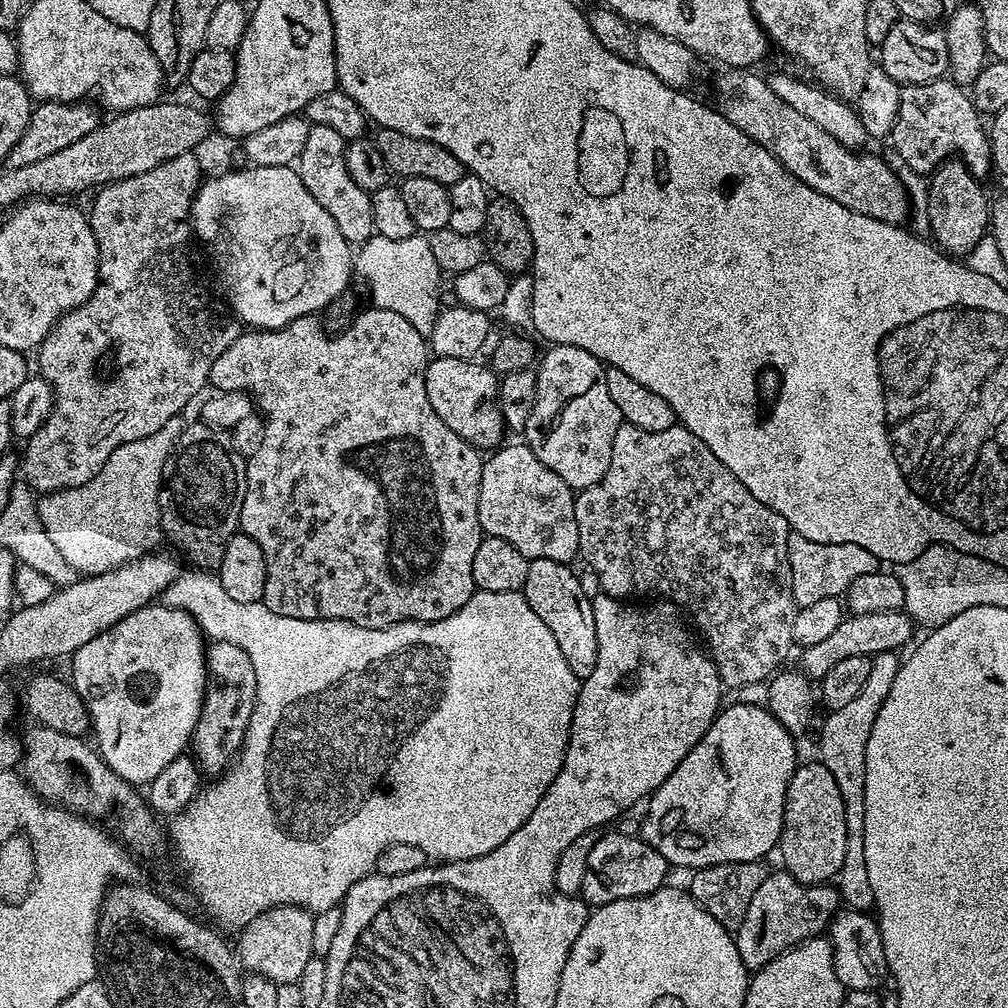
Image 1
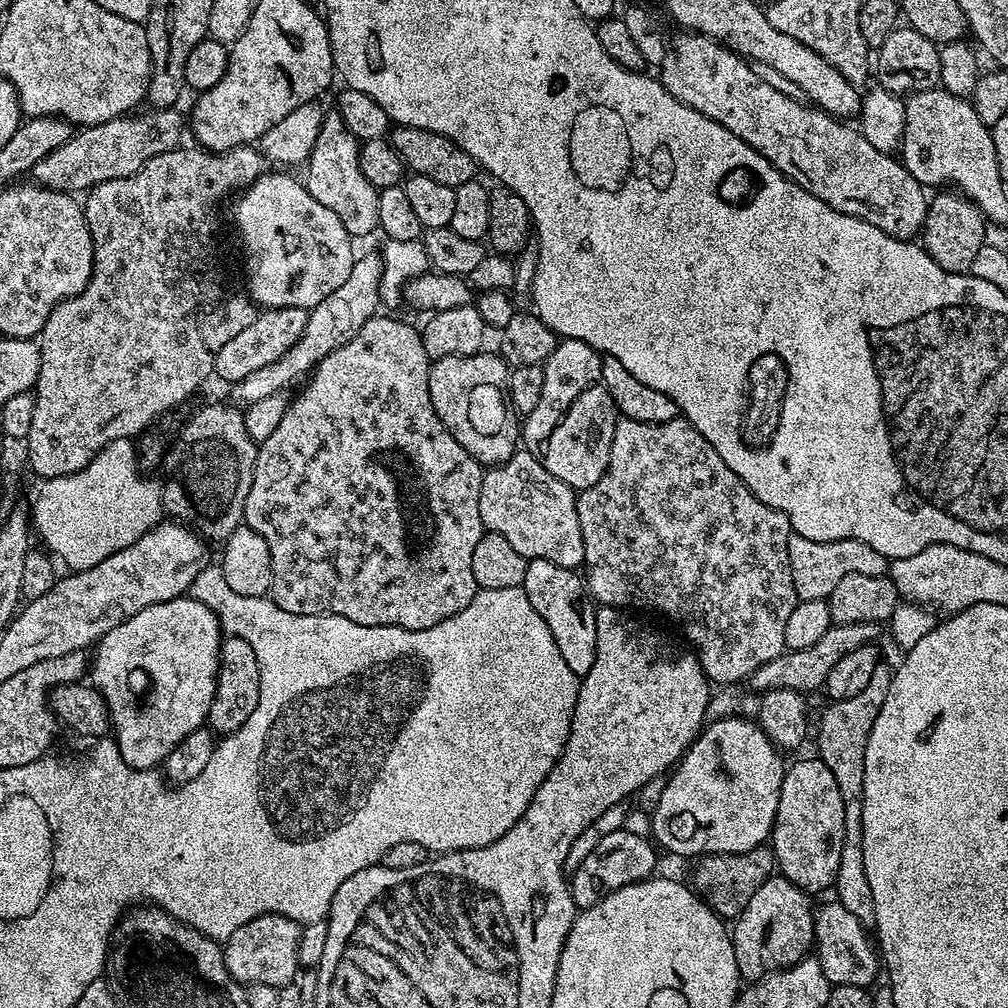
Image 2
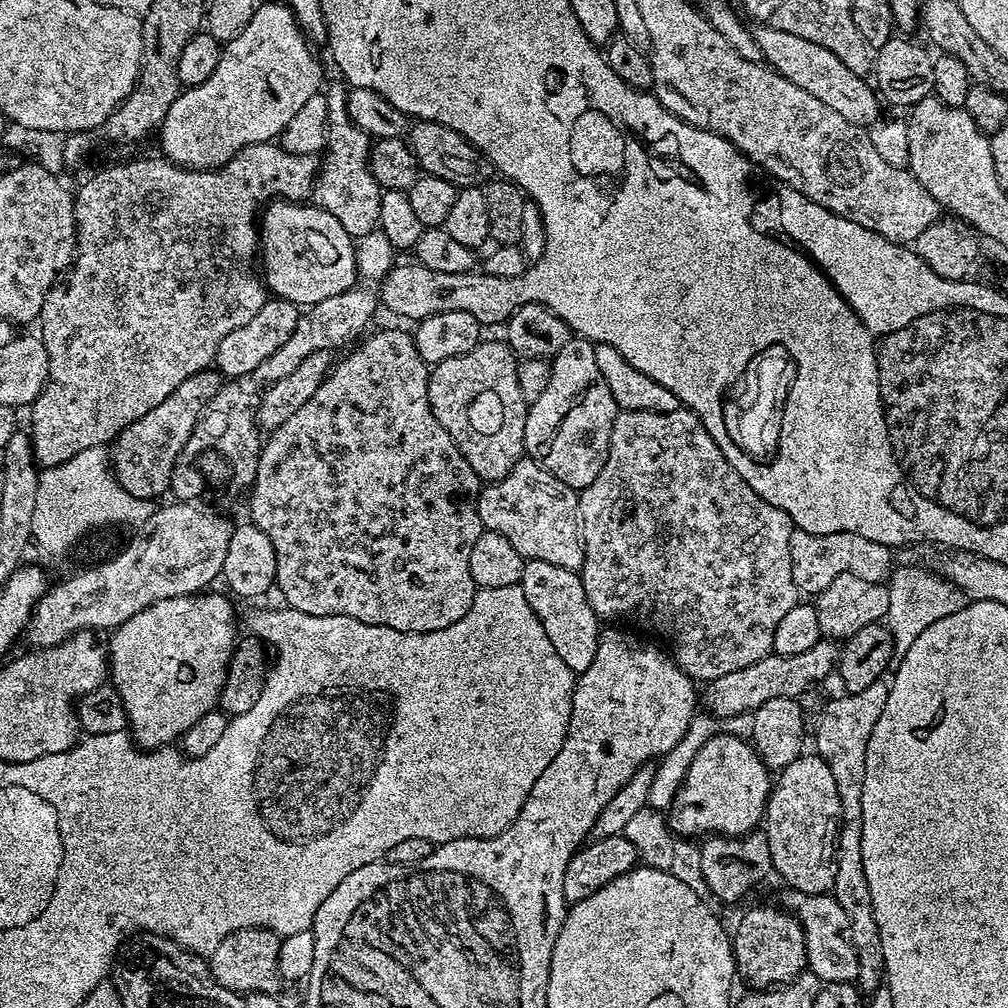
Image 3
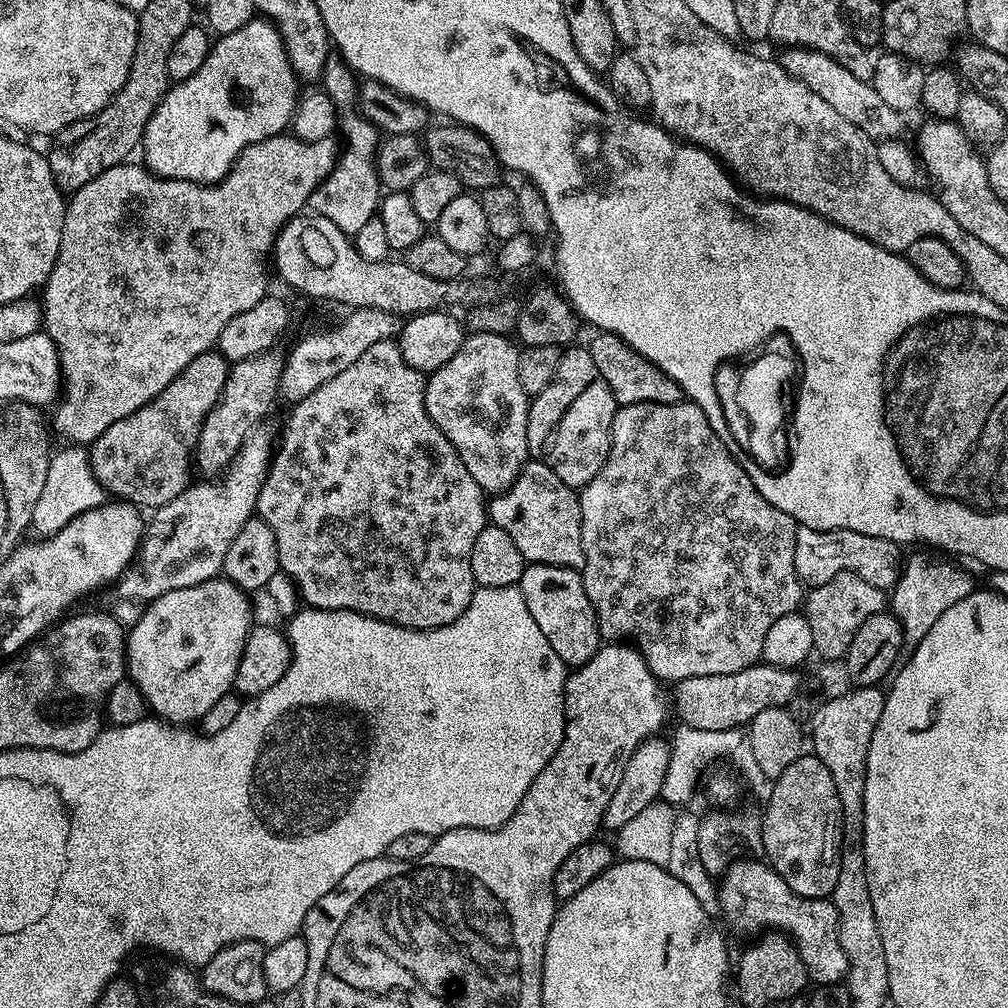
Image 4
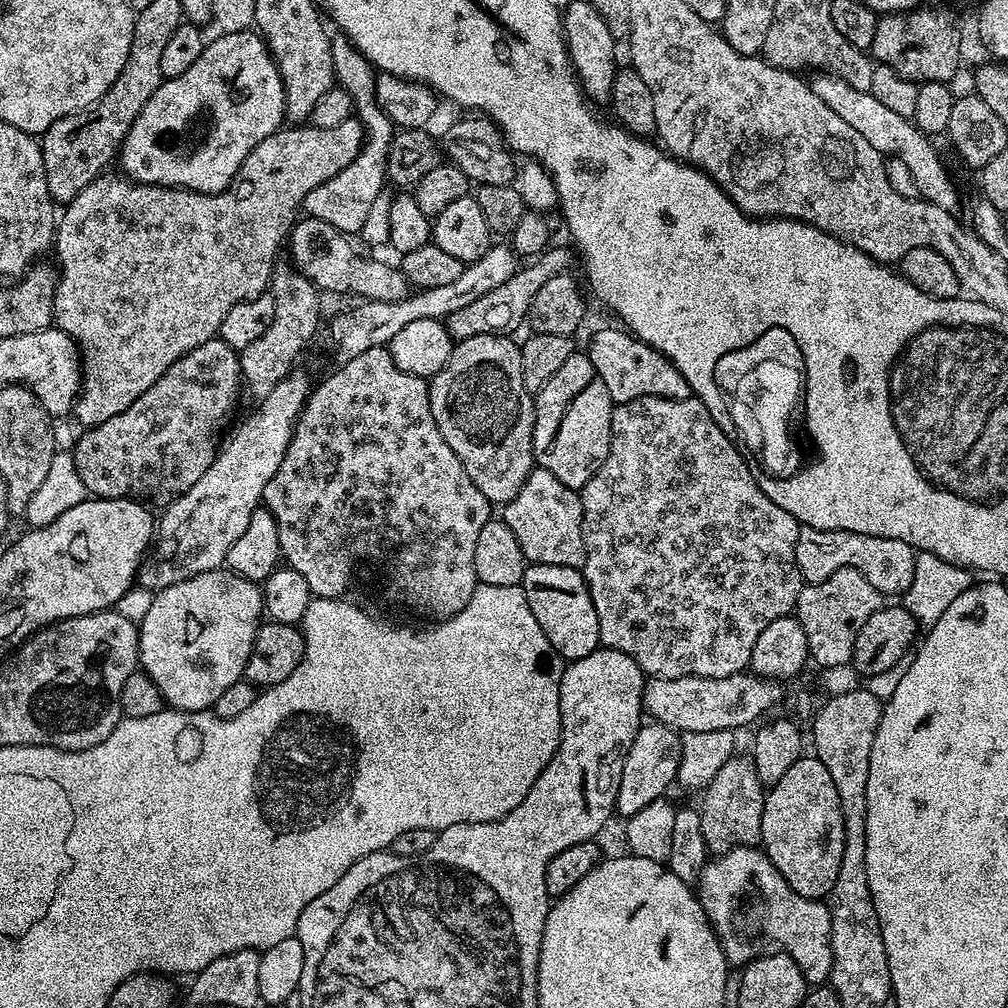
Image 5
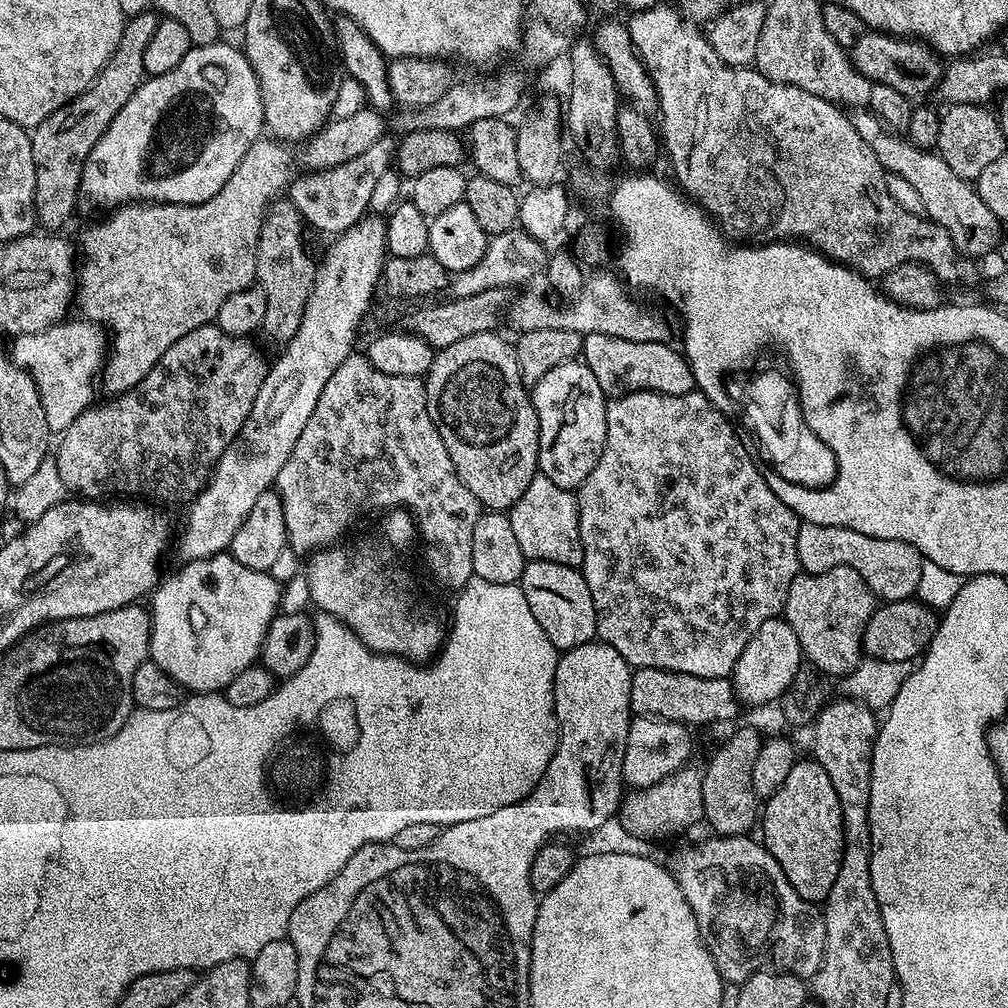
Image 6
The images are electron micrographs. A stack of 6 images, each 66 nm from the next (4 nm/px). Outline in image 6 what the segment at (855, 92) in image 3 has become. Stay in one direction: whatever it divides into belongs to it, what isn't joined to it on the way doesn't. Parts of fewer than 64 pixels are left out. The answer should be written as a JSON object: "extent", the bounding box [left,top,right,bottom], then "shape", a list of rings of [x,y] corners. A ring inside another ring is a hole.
{"extent":[850,110,1002,258],"shape":[[[871,110],[853,111],[850,119],[858,134],[862,134],[866,146],[874,150],[874,158],[878,158],[885,173],[906,178],[906,182],[914,186],[918,198],[922,198],[924,215],[942,226],[942,230],[946,230],[950,238],[954,238],[954,246],[958,246],[964,256],[977,258],[976,256],[983,254],[984,248],[995,249],[999,245],[1002,222],[992,213],[990,206],[982,202],[975,187],[969,181],[958,178],[958,174],[954,174],[950,166],[946,166],[939,152],[919,148],[907,135],[893,132]]]}

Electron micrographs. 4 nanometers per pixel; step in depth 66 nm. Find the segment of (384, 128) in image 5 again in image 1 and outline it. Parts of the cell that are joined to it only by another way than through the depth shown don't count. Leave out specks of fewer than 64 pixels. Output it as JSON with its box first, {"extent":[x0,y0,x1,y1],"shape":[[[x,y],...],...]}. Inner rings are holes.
{"extent":[295,125,374,246],"shape":[[[311,125],[306,136],[306,146],[302,146],[302,154],[295,169],[302,185],[314,196],[318,205],[334,218],[338,230],[342,230],[342,238],[346,238],[350,246],[359,246],[374,234],[374,210],[369,192],[355,184],[354,178],[350,178],[350,170],[346,170],[347,149],[348,145],[342,134],[330,130],[330,126]]]}

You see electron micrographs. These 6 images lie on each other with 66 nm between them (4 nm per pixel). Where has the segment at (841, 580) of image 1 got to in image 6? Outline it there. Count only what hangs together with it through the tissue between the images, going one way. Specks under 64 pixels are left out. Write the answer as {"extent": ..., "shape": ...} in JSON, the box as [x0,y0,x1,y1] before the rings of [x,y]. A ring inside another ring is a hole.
{"extent":[798,523,922,602],"shape":[[[801,523],[798,530],[798,558],[801,569],[810,574],[822,574],[843,564],[858,570],[873,596],[884,602],[915,597],[922,571],[922,557],[914,546],[897,540],[870,538],[866,534],[858,534],[858,530],[842,526]]]}

